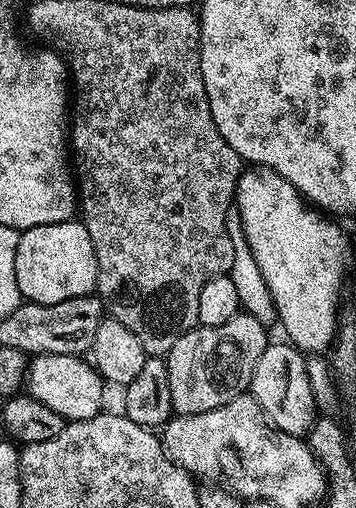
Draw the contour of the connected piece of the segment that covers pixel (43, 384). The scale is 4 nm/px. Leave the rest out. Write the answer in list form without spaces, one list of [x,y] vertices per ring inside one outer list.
[[[38,354],[27,366],[28,397],[47,404],[47,408],[59,412],[59,416],[69,422],[87,420],[102,413],[101,386],[101,375],[84,357],[76,354]]]

